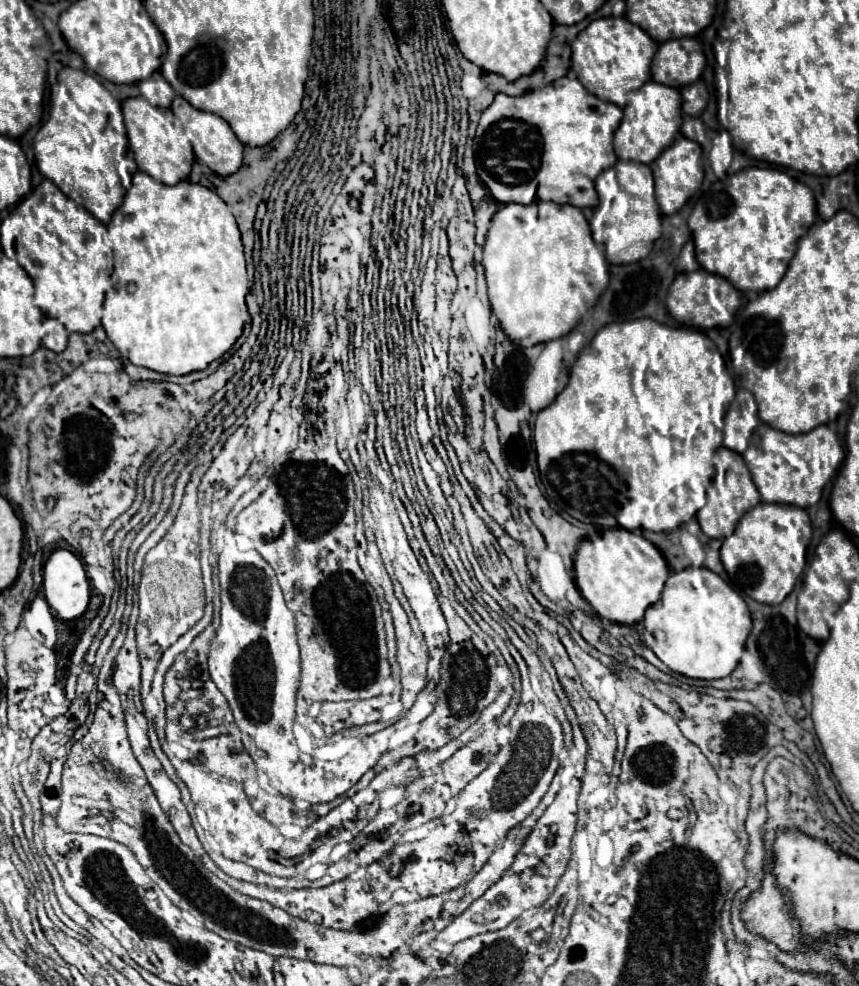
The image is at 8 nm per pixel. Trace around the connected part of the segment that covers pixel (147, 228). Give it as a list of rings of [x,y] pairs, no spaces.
[[[136,171],[124,203],[106,225],[104,243],[112,257],[112,277],[108,279],[112,287],[104,293],[100,326],[120,355],[134,365],[166,375],[204,371],[236,343],[244,323],[250,322],[244,301],[250,289],[240,231],[228,205],[208,187],[190,181],[164,185]]]

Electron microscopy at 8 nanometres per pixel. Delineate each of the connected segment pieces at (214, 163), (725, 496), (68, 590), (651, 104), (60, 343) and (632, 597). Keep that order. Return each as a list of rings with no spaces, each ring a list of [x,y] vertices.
[[[176,97],[172,101],[172,113],[182,121],[182,127],[184,127],[184,133],[188,137],[188,141],[192,143],[194,147],[194,155],[200,163],[208,165],[214,173],[222,175],[222,177],[228,177],[232,173],[236,173],[242,165],[242,153],[244,153],[244,145],[236,139],[234,131],[230,129],[230,125],[218,117],[218,115],[212,115],[212,113],[206,113],[206,111],[198,111],[194,109],[184,97]]]
[[[720,447],[714,455],[714,467],[716,467],[716,475],[712,479],[712,489],[708,491],[708,503],[696,513],[696,519],[698,519],[702,531],[708,537],[726,539],[728,535],[734,533],[734,527],[736,527],[738,519],[748,509],[752,509],[754,505],[760,503],[760,493],[758,493],[756,485],[752,483],[750,471],[748,471],[740,453],[734,453],[726,447]]]
[[[56,549],[44,563],[44,597],[66,621],[80,617],[90,603],[90,581],[82,561],[68,549]]]
[[[648,81],[642,85],[632,97],[630,103],[624,107],[624,119],[614,135],[614,151],[622,161],[636,161],[636,163],[652,163],[664,147],[668,147],[680,125],[682,125],[682,97],[678,89],[668,85],[658,85]]]
[[[44,315],[44,319],[42,319],[42,325],[40,325],[40,327],[42,327],[42,341],[40,347],[44,346],[46,349],[54,351],[54,353],[60,353],[60,351],[66,349],[68,331],[66,331],[66,327],[64,327],[60,321],[46,318],[54,317],[46,317],[46,315]]]
[[[620,527],[600,529],[580,541],[574,557],[578,591],[600,617],[622,625],[634,625],[642,621],[644,611],[660,599],[662,587],[670,577],[667,561],[660,557],[662,553],[640,533]]]

